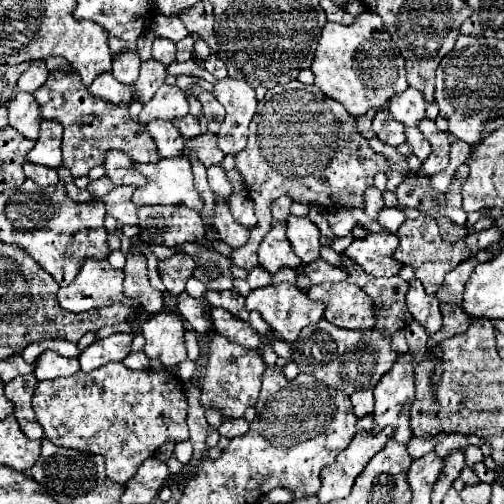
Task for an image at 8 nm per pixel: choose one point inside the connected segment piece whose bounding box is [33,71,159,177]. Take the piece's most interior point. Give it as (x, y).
(92, 127)

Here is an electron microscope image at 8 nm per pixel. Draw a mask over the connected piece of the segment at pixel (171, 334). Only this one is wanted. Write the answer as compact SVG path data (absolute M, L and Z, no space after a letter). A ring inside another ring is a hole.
M161 311L149 317L141 325L141 333L145 337L143 353L149 359L159 359L165 367L179 365L187 359L183 335L187 331L185 321L169 311Z

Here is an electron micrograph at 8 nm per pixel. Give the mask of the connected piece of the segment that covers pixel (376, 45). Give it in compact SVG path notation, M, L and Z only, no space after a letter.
M371 9L359 13L353 25L327 23L323 27L311 71L315 85L329 99L339 101L353 117L361 117L369 109L381 109L395 93L409 87L405 79L405 59L397 45L393 45L381 17Z

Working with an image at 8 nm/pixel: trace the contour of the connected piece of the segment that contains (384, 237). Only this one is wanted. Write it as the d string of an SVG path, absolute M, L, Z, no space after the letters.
M367 233L363 239L355 239L347 249L345 255L351 257L363 271L377 275L377 277L391 277L397 275L401 265L395 261L393 251L397 249L399 241L395 235L383 233Z

